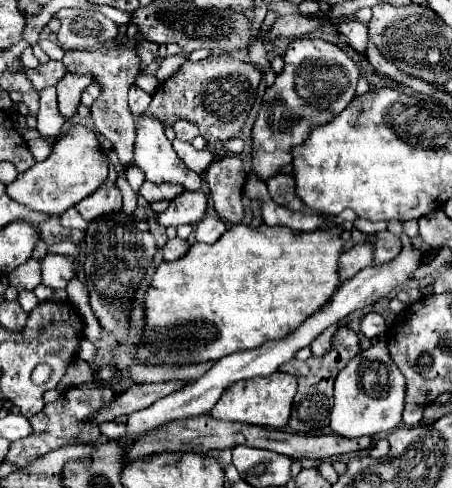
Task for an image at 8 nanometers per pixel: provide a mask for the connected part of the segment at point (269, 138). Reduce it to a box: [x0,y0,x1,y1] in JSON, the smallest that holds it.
[252,37,362,181]

